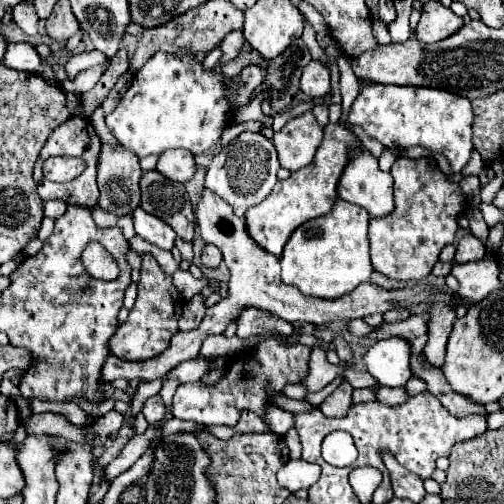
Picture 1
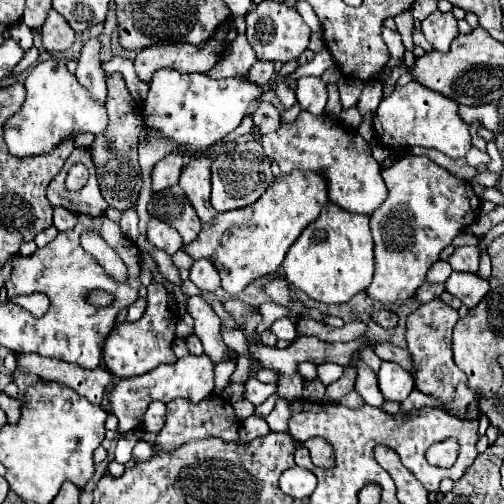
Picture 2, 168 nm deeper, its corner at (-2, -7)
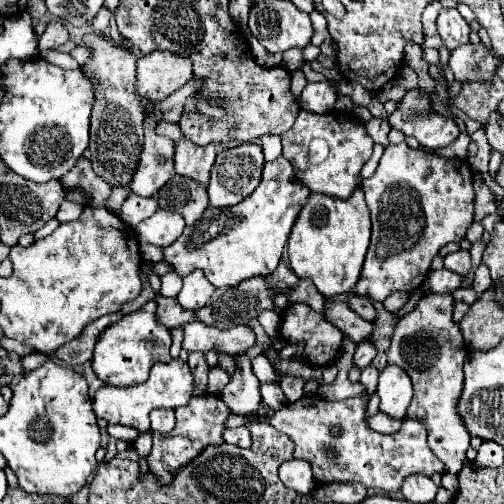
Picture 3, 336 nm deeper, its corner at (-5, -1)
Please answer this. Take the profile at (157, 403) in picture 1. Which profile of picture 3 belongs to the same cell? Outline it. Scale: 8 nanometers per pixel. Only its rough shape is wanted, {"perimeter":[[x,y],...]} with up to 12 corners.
{"perimeter":[[152,410],[152,430],[168,434],[174,428],[174,410]]}

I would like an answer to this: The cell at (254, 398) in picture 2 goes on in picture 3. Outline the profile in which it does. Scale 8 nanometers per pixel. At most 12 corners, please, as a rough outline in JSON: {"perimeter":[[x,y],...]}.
{"perimeter":[[238,356],[238,370],[222,398],[232,414],[256,412],[260,380],[250,360]]}

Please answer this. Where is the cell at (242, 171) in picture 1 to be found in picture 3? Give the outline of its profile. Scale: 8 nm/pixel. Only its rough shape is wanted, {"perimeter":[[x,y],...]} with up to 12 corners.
{"perimeter":[[260,144],[218,152],[208,196],[216,208],[242,202],[260,184]]}

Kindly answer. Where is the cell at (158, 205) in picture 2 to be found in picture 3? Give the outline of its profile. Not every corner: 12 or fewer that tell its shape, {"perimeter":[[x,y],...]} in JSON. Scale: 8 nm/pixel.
{"perimeter":[[174,176],[158,190],[162,210],[182,214],[186,226],[208,206],[206,188]]}

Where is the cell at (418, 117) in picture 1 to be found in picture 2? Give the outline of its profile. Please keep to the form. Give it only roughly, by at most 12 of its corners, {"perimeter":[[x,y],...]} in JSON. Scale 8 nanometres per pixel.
{"perimeter":[[411,80],[373,118],[389,148],[463,158],[469,124],[455,100]]}

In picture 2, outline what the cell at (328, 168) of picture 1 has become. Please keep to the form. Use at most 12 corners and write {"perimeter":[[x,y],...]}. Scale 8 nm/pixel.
{"perimeter":[[281,174],[183,246],[237,296],[319,216],[321,174]]}

